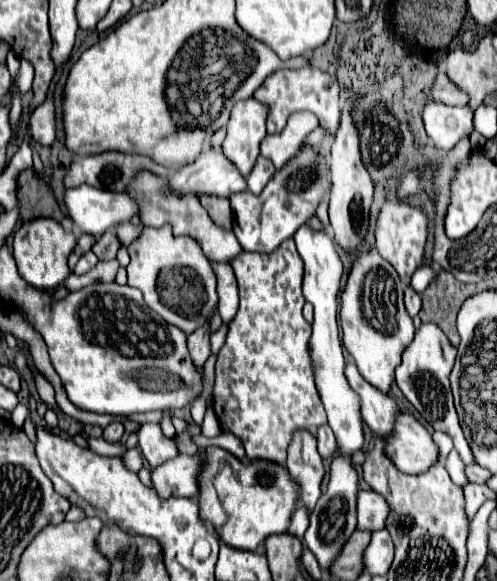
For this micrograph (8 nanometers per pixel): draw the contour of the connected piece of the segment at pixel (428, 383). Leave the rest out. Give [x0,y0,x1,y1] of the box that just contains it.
[396,322,474,464]

